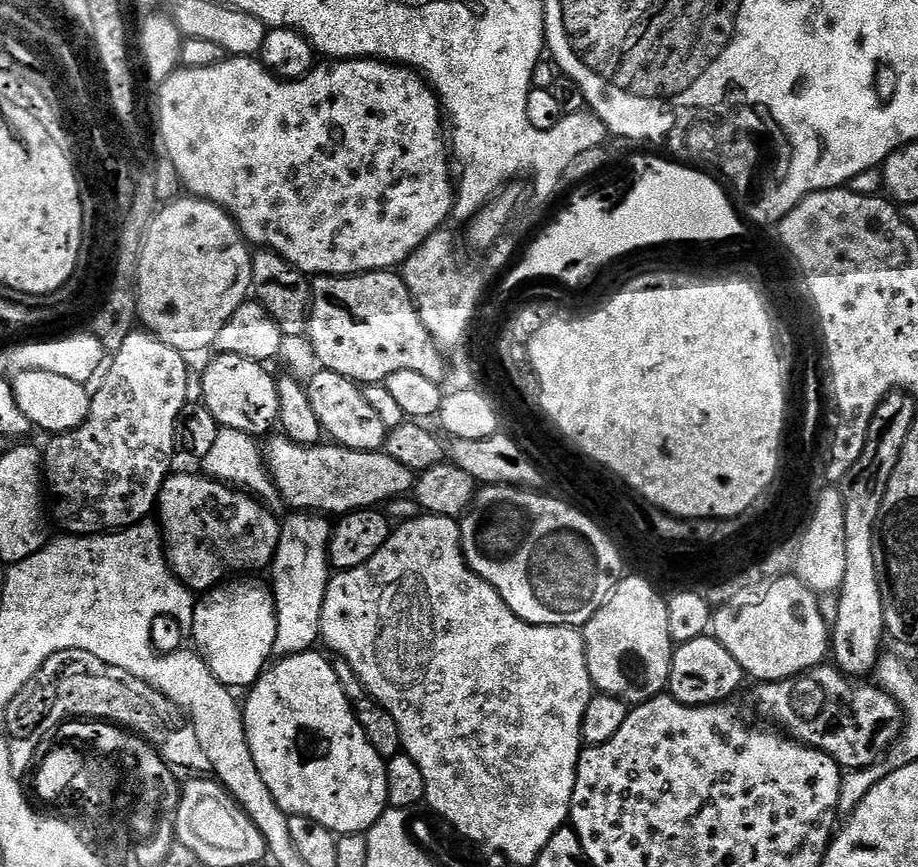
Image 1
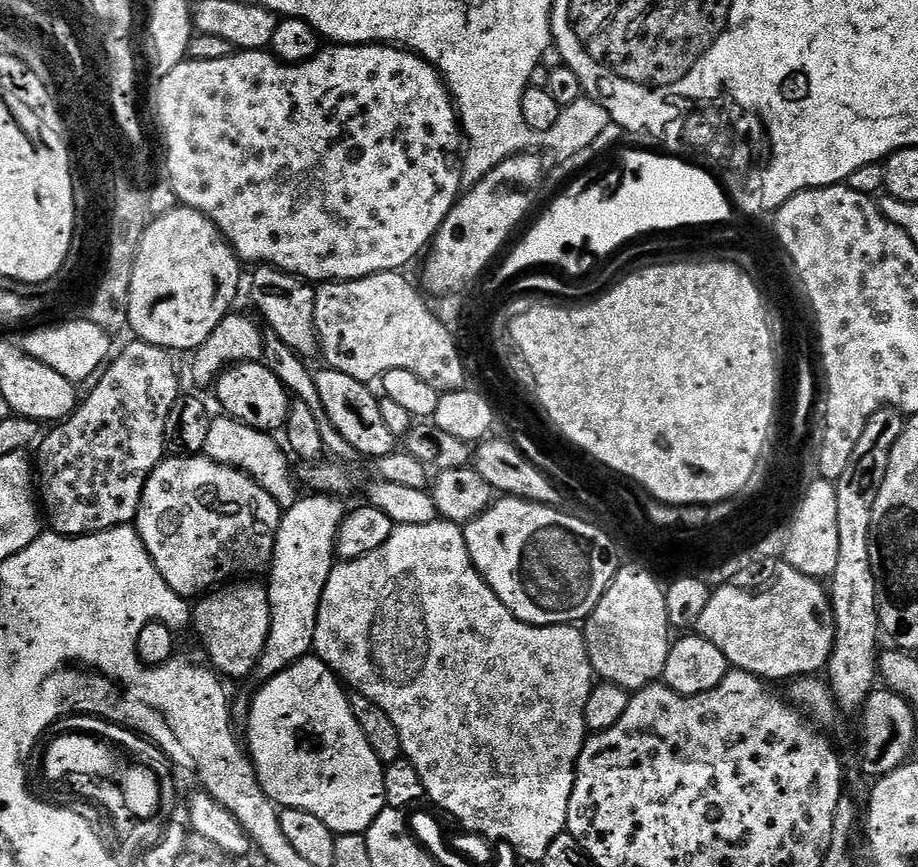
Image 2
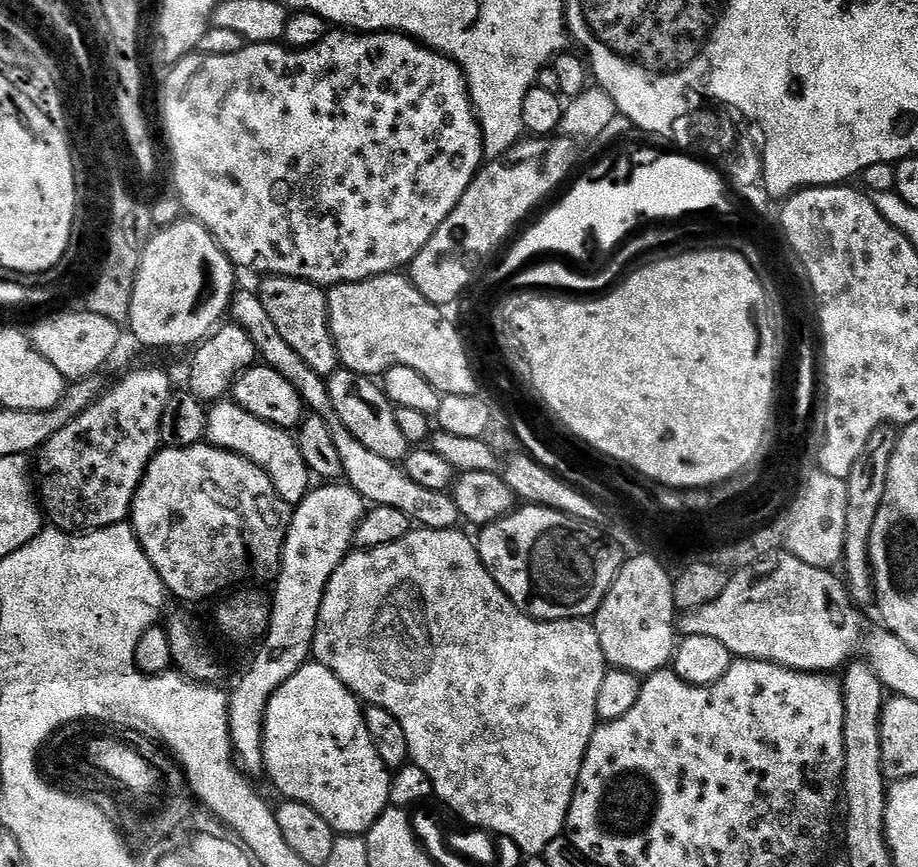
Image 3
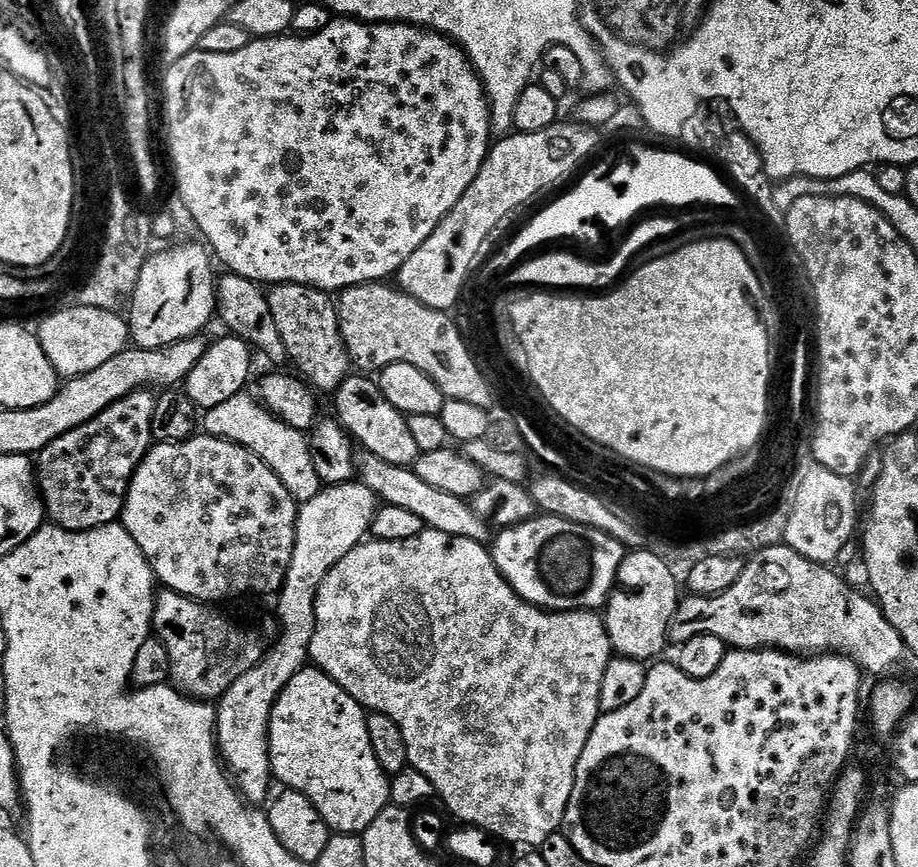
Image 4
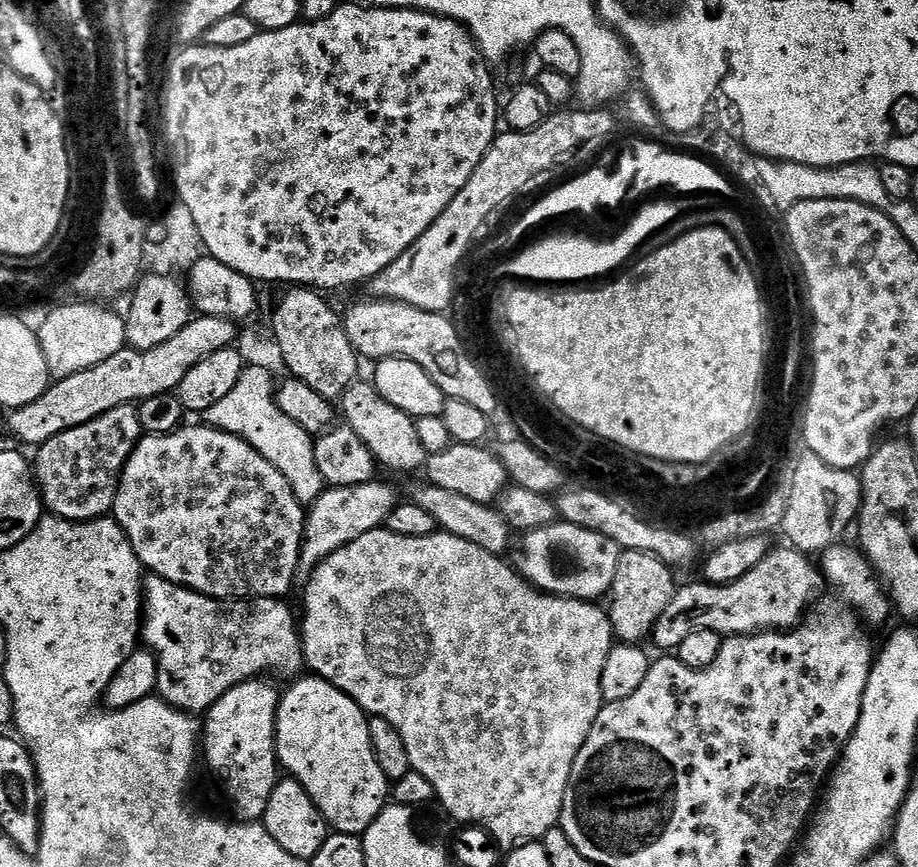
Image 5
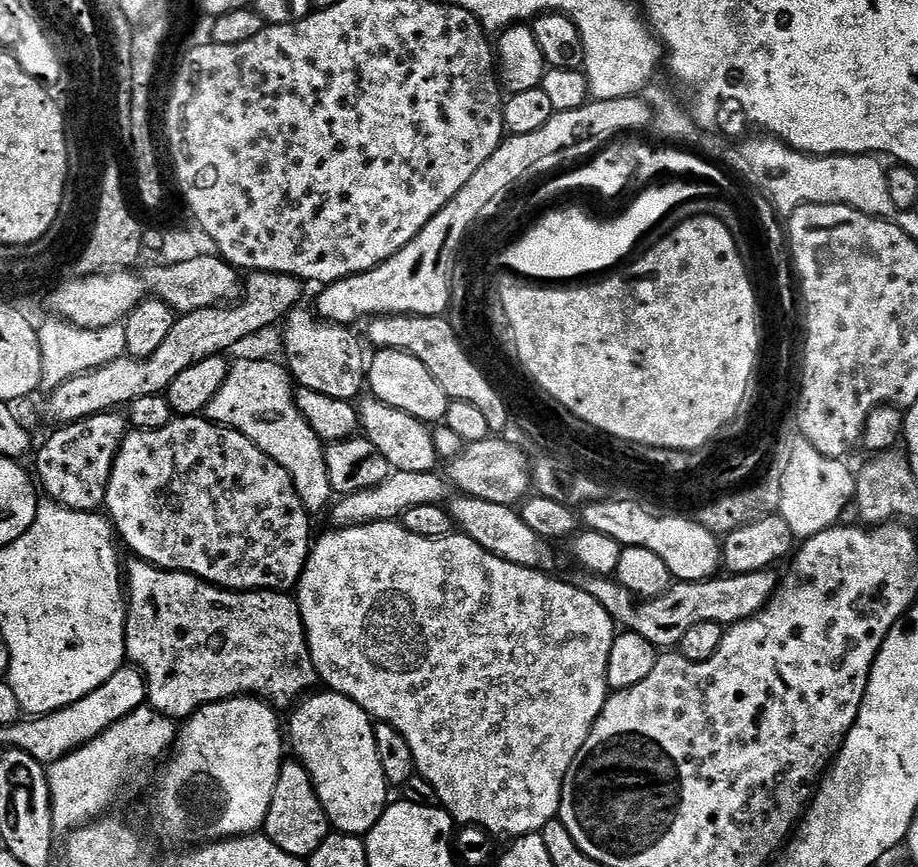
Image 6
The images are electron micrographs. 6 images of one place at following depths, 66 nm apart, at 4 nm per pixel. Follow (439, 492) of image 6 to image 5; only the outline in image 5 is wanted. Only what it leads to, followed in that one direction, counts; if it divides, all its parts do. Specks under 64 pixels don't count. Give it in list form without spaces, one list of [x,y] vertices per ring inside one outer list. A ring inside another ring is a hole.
[[[377,478],[358,486],[328,488],[313,502],[307,509],[304,522],[304,544],[300,548],[301,573],[311,573],[312,569],[318,567],[325,558],[330,554],[334,554],[334,550],[338,550],[342,546],[354,542],[354,538],[362,538],[362,534],[381,527],[387,521],[388,516],[397,506],[398,497],[396,497],[395,490],[390,485],[383,484],[382,480]]]

